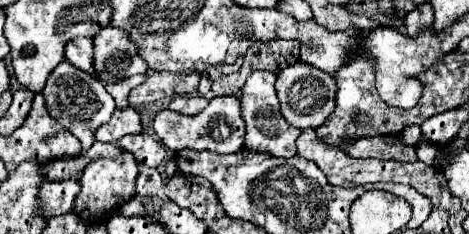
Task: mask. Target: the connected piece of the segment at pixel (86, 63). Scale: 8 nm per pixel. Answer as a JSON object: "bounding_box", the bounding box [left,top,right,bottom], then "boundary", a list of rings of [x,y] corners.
{"bounding_box":[64,37,96,77],"boundary":[[[77,37],[70,40],[64,48],[64,56],[70,64],[74,64],[80,70],[90,72],[92,76],[96,77],[93,65],[93,39],[87,37]]]}

